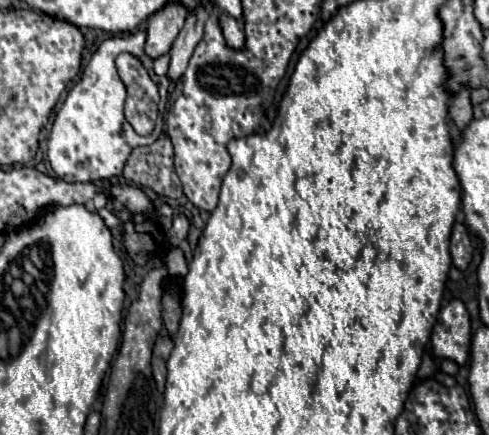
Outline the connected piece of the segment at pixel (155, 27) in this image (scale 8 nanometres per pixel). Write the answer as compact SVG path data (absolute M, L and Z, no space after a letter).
M179 1L167 3L159 11L155 11L147 21L147 45L145 53L149 57L159 57L161 53L167 53L173 45L173 39L179 35L183 23L185 23L187 7Z

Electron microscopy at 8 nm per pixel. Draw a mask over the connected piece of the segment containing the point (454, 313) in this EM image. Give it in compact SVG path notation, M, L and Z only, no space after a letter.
M452 299L441 309L431 335L433 353L441 359L451 359L465 365L471 353L471 321L465 304L460 299Z

